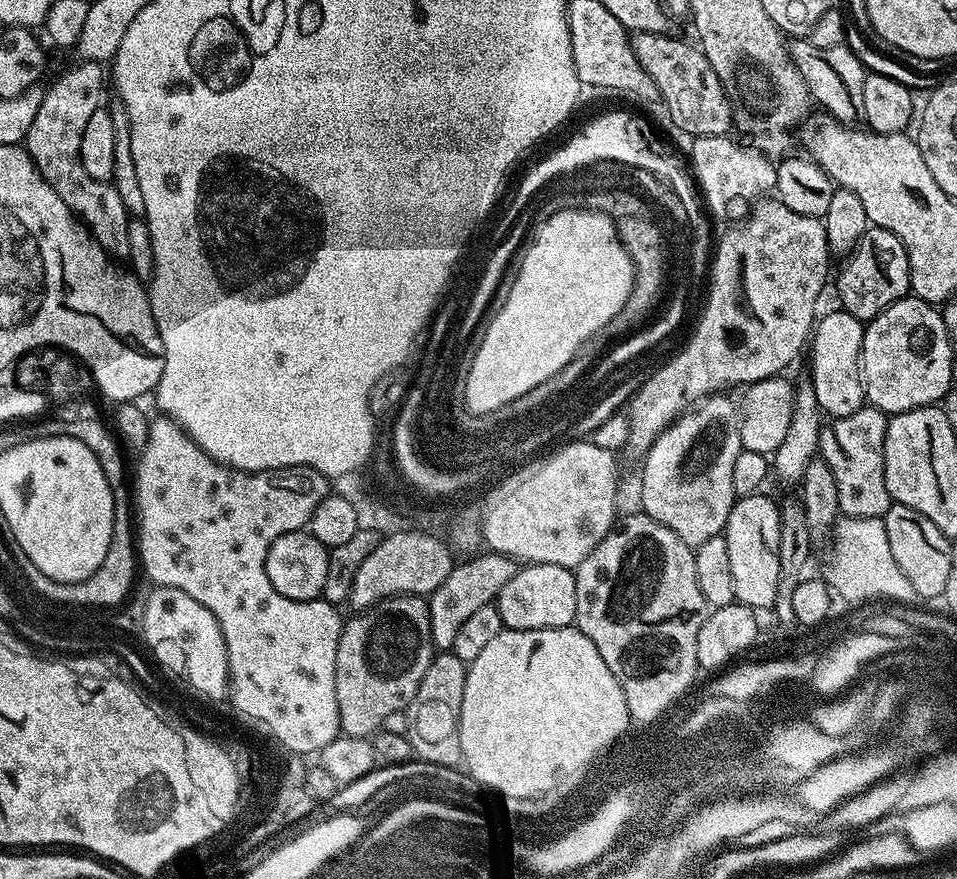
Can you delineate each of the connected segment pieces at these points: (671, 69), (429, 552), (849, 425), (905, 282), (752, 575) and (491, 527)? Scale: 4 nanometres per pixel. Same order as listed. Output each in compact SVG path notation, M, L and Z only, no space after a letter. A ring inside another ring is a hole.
M633 32L630 39L638 62L654 82L659 99L664 99L668 116L688 135L727 136L733 131L732 107L714 74L714 66L695 43L671 40L671 35L658 32Z
M394 533L385 535L380 545L358 566L358 574L354 574L352 589L348 595L348 604L353 609L373 608L381 600L390 596L422 596L427 597L452 573L454 567L453 554L446 546L436 544L434 538L422 533Z
M865 406L846 418L835 418L820 429L819 459L830 466L834 482L838 486L838 502L843 515L878 520L894 503L892 495L886 490L886 430L889 417L882 410Z
M869 226L862 238L848 253L840 273L835 273L836 292L840 295L839 307L865 322L873 320L882 310L909 295L912 287L910 262L902 242L890 230Z
M765 494L742 496L730 510L730 518L723 530L726 550L730 554L730 574L734 577L735 603L745 604L757 610L771 609L778 594L778 530L780 529L780 510L777 501Z
M585 438L562 445L554 454L550 454L548 464L532 464L532 468L524 468L524 472L512 476L512 480L508 480L508 484L504 484L504 488L492 491L492 500L488 500L486 519L484 520L488 540L492 540L492 544L496 544L496 548L500 548L500 552L505 552L511 560L515 560L521 565L553 564L575 570L582 562L582 558L586 558L586 554L590 554L590 550L594 550L594 546L598 546L598 542L602 542L602 538L606 538L606 534L612 531L617 523L616 459L617 457L610 450L602 450L602 446L594 446L591 439Z

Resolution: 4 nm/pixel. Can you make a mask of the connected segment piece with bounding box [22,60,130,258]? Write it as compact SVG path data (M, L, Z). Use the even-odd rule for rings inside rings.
M89 60L77 65L77 68L70 69L65 76L58 77L52 85L44 88L42 106L38 106L34 122L30 122L30 130L22 147L34 162L38 174L42 174L50 190L54 190L57 200L66 202L68 209L88 229L98 246L102 246L105 254L113 258L127 258L130 245L126 226L130 213L126 206L122 206L118 190L114 190L109 181L90 178L90 174L86 174L80 157L86 122L94 115L94 110L102 106L100 95L104 92L104 84L106 88L106 68Z

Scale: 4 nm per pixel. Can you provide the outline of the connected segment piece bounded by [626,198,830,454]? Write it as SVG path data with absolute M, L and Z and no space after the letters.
M764 198L753 207L743 222L737 223L714 248L714 255L710 260L710 277L712 276L712 285L708 288L708 305L704 308L704 313L700 316L700 321L696 324L696 333L688 340L688 345L681 350L677 356L672 356L656 373L649 375L645 379L644 384L637 390L635 396L631 399L626 408L628 417L628 448L631 451L647 453L652 447L652 443L665 432L683 413L689 408L700 403L701 400L714 396L725 391L727 384L740 384L739 386L747 386L765 380L771 376L781 375L796 359L800 356L800 351L805 351L806 345L809 343L812 335L812 329L818 319L818 311L816 312L816 303L820 300L820 295L824 292L824 283L829 283L830 272L828 276L828 259L830 253L828 251L828 243L826 242L826 230L824 229L823 219L819 216L807 216L806 214L794 214L794 210L790 210L790 206L786 206L782 201L775 198Z

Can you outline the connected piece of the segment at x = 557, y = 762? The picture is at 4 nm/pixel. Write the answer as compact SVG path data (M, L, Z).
M513 628L502 631L498 638L490 641L482 654L474 658L468 665L466 690L462 694L462 710L460 711L460 745L462 746L462 764L468 767L468 772L473 776L477 785L486 782L493 789L512 792L518 796L542 795L550 793L558 786L562 786L571 776L577 776L589 757L597 749L604 747L612 737L616 736L619 728L624 728L629 721L626 694L622 694L622 686L618 686L618 678L610 674L610 666L602 662L602 654L594 650L594 642L586 638L579 628L543 628L542 630L514 630Z

